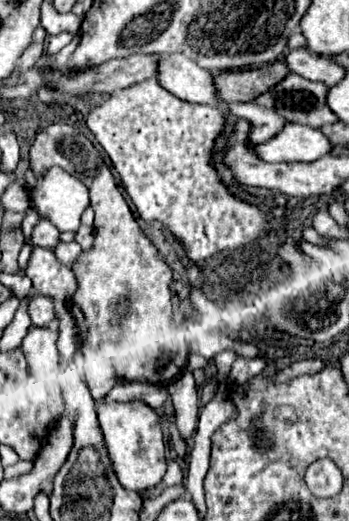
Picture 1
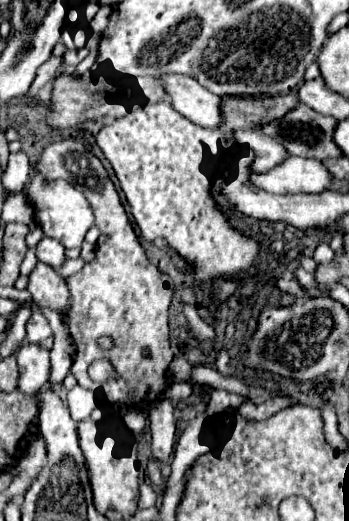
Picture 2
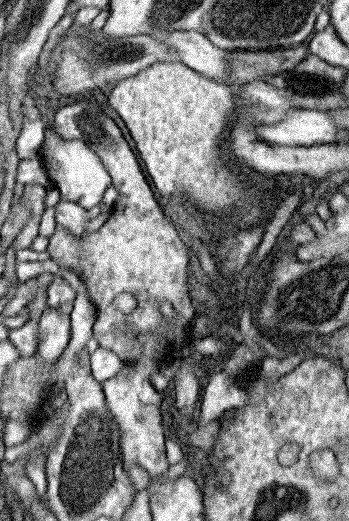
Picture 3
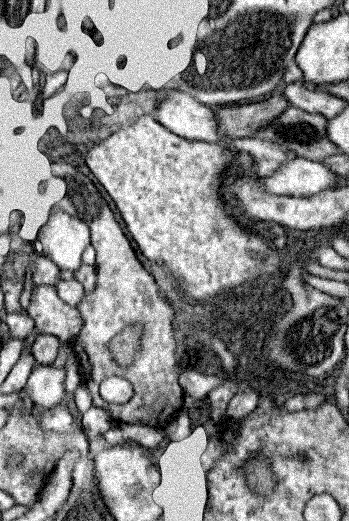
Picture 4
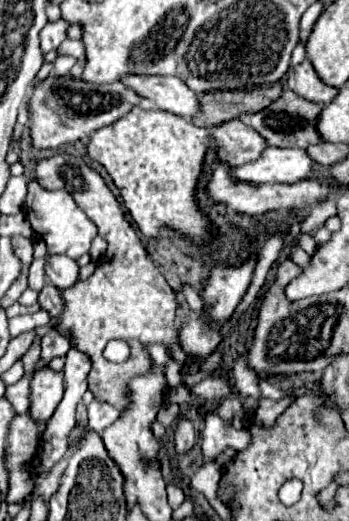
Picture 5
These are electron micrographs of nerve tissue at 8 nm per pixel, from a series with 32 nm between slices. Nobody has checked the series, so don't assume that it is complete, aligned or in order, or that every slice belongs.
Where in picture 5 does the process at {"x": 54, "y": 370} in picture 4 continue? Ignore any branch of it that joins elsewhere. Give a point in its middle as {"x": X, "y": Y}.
{"x": 48, "y": 387}

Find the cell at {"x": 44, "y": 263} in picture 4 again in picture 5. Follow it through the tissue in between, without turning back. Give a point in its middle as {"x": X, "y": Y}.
{"x": 63, "y": 272}

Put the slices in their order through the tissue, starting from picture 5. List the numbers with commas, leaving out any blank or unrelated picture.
5, 3, 2, 1, 4

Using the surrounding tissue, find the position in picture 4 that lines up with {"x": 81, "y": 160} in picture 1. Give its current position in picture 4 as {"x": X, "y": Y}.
{"x": 80, "y": 198}

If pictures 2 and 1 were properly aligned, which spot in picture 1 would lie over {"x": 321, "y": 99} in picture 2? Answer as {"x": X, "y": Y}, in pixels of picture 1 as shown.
{"x": 308, "y": 66}

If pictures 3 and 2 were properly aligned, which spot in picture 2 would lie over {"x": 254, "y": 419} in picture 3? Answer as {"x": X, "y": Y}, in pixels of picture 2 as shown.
{"x": 229, "y": 465}

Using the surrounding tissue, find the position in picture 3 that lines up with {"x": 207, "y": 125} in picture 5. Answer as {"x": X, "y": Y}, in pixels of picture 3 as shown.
{"x": 228, "y": 82}

